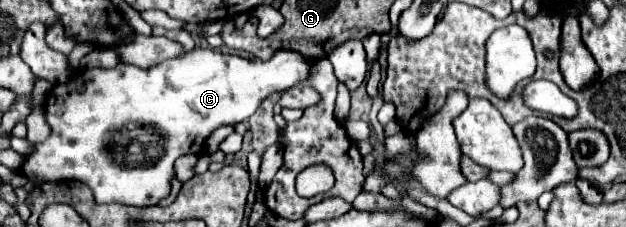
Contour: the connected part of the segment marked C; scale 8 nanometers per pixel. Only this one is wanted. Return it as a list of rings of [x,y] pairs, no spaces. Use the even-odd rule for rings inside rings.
[[[192,49],[190,53],[166,59],[148,69],[134,69],[134,65],[120,63],[114,69],[78,71],[70,83],[52,87],[44,103],[50,137],[36,143],[34,153],[26,155],[22,175],[34,185],[44,181],[76,179],[92,189],[96,203],[124,203],[136,207],[156,205],[170,193],[174,161],[180,155],[198,155],[206,137],[216,127],[246,121],[272,93],[282,93],[284,89],[308,81],[314,63],[316,59],[300,57],[300,53],[290,49],[276,51],[268,61],[244,59],[240,55],[228,55],[214,49]]]

